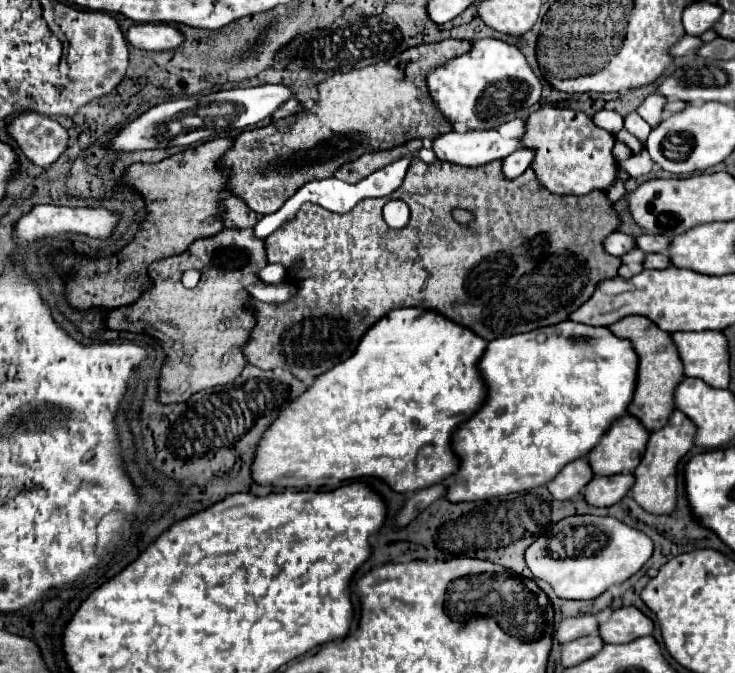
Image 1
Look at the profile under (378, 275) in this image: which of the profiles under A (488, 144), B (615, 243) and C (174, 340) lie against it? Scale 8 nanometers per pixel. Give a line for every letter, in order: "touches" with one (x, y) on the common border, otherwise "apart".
A: touches (469, 166)
B: touches (605, 247)
C: touches (251, 331)

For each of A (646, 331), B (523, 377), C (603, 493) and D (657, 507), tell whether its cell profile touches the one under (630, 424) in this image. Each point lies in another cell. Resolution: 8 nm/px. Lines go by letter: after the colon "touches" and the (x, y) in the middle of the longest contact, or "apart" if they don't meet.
A: touches (640, 421)
B: touches (605, 434)
C: touches (614, 474)
D: touches (642, 452)

